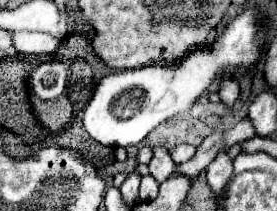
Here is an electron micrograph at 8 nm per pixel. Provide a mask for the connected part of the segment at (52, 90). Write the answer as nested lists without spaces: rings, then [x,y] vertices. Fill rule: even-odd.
[[[52,58],[33,69],[29,87],[39,99],[57,99],[63,94],[69,77],[69,66],[62,59]]]

